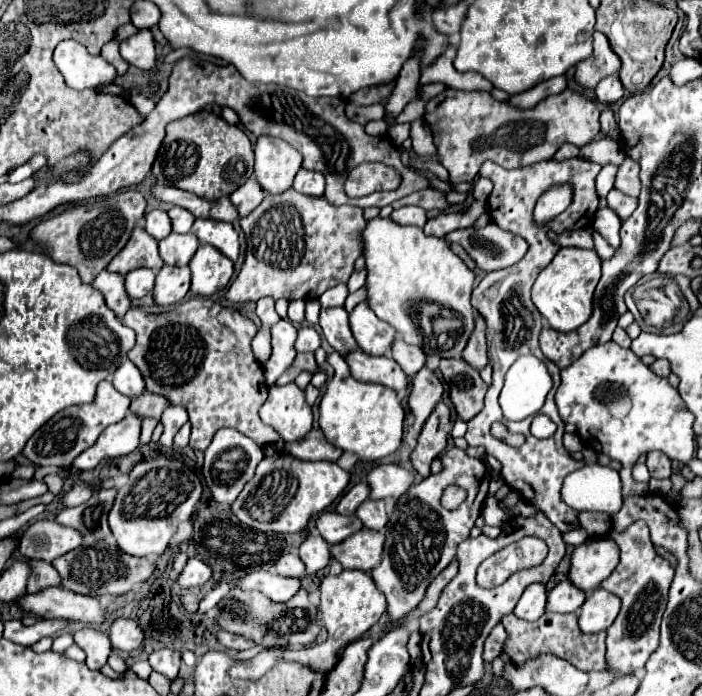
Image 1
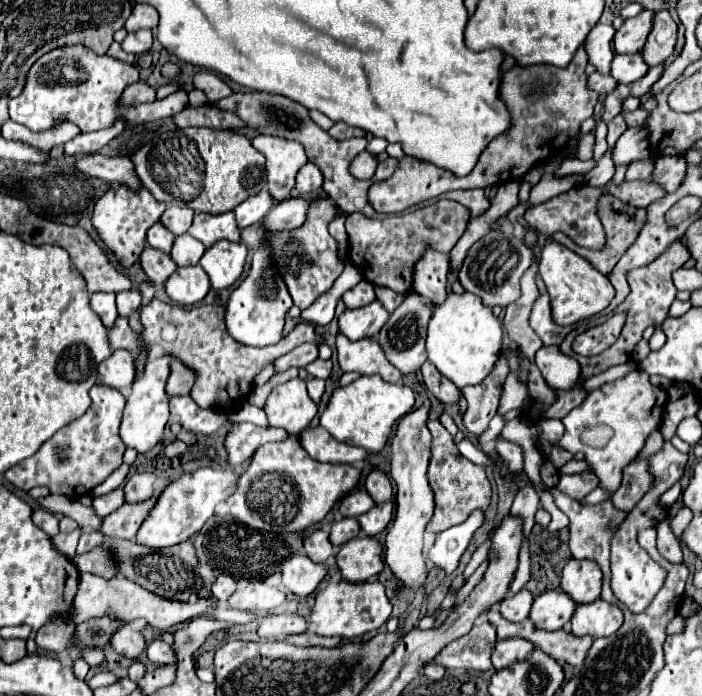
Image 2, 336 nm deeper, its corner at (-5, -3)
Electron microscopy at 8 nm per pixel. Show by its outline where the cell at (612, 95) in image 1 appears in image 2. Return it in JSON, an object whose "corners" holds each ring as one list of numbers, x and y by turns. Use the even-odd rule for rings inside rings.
{"corners":[[641,52,633,54,633,56,619,56,615,54,613,62,611,62,611,78,617,84,631,84,639,78,643,78,647,74,647,64,643,62]]}

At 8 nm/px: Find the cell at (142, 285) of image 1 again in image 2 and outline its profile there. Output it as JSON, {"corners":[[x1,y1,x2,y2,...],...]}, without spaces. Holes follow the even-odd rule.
{"corners":[[131,288,131,290,125,290,125,292,119,292,117,294,117,310,121,316,131,316,133,312,137,312,141,308,141,292,139,288]]}

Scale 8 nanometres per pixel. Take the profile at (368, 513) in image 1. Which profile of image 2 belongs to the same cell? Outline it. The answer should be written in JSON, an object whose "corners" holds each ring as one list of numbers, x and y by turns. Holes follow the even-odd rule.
{"corners":[[391,502,375,504,369,512,359,516,357,522,361,524,361,530,367,536,375,536,375,534,379,534,379,532,383,532,387,528,387,524,391,522,391,514,393,514,393,504]]}

